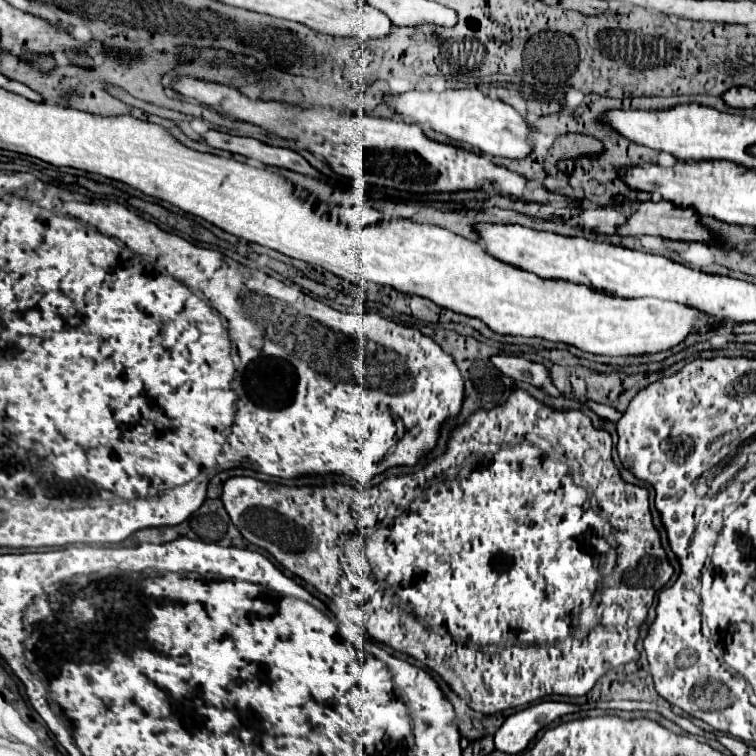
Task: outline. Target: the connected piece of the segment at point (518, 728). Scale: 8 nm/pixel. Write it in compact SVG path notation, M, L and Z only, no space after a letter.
M542 702L508 716L494 736L496 750L506 754L520 754L530 744L530 740L540 732L540 722L552 724L560 716L572 712L574 712L572 704Z

